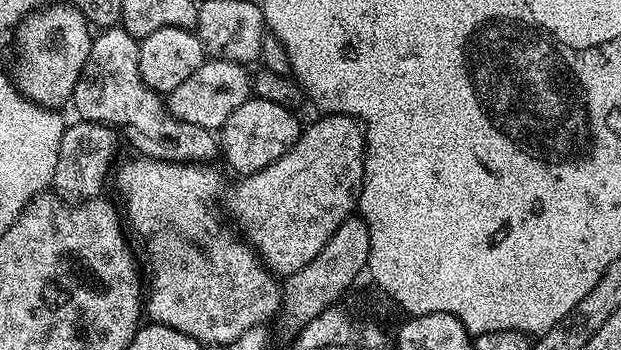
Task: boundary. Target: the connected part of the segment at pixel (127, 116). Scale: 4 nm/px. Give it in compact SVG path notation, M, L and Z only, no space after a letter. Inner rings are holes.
M122 25L100 30L92 38L85 69L75 86L73 108L80 120L88 123L105 123L118 129L136 147L140 156L160 159L166 163L214 164L221 155L216 132L189 125L189 121L172 119L162 113L164 100L159 92L149 89L139 72L139 44Z

